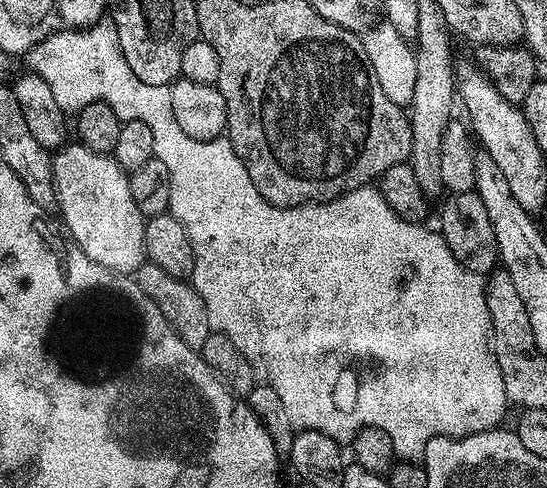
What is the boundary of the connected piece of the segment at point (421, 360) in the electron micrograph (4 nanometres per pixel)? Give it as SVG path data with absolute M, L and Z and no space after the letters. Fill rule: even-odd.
M97 20L90 26L76 30L60 30L54 34L46 34L38 46L33 47L27 55L32 73L43 76L43 80L51 88L59 108L66 112L82 110L87 104L103 101L111 104L115 116L123 120L138 118L151 128L151 136L155 136L154 158L163 160L167 172L171 172L171 200L168 213L183 224L187 232L187 240L191 240L193 249L193 273L191 285L203 296L203 304L207 308L207 320L214 332L227 336L243 356L247 356L247 364L251 364L254 375L264 385L275 388L287 411L287 420L297 430L315 430L331 436L331 440L342 444L352 443L353 437L364 426L383 428L393 441L393 452L401 460L417 460L425 453L425 446L435 436L448 434L478 434L484 430L500 427L505 418L505 406L510 405L509 397L503 388L503 372L499 372L499 364L493 355L491 335L491 316L487 312L487 296L485 295L486 279L482 275L463 268L451 256L451 248L443 240L436 229L428 230L428 225L420 222L403 220L383 200L380 189L370 184L360 186L329 202L310 202L304 206L272 206L265 197L251 184L251 176L241 162L239 155L233 151L228 137L220 138L189 138L179 124L175 124L175 116L171 112L171 92L169 86L152 86L143 84L131 72L123 52L119 48L117 29L112 20Z

